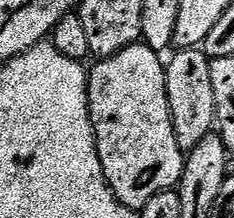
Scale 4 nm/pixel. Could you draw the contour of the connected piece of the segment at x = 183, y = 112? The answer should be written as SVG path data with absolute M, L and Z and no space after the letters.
M185 48L174 53L172 60L166 61L167 93L169 110L173 118L173 130L177 134L177 146L186 154L191 152L206 136L212 135L216 127L215 99L213 98L213 74L211 60L199 48Z

